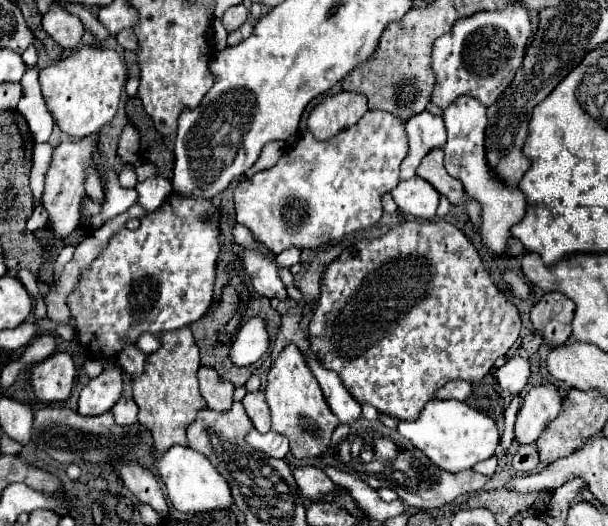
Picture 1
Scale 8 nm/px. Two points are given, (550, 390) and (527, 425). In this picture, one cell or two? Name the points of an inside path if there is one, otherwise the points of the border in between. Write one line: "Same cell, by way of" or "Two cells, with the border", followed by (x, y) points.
Same cell, by way of (525, 423)

